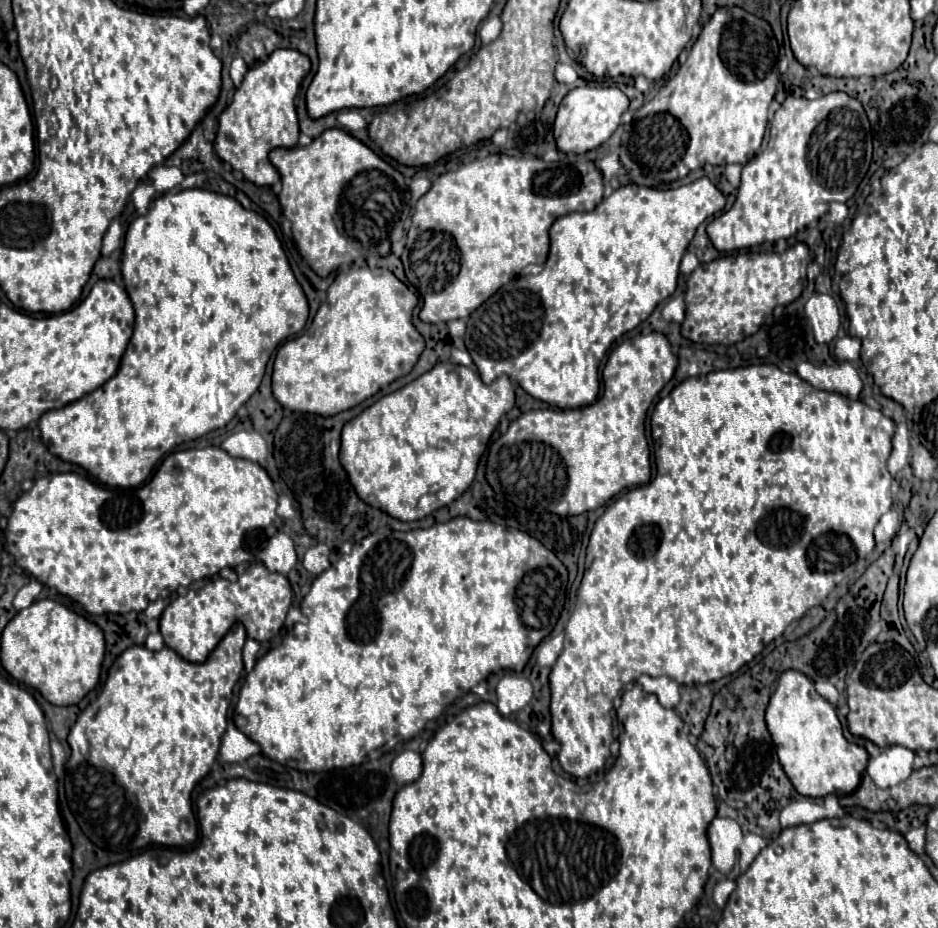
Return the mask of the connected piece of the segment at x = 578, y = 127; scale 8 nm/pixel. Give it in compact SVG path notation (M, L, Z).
M576 87L566 93L558 107L554 123L554 139L564 153L586 153L602 145L620 125L622 113L628 109L628 97L618 87Z

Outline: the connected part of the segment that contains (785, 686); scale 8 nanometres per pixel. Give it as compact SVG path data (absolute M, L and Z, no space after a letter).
M788 669L766 707L766 727L776 745L776 755L794 789L806 797L826 797L828 793L852 793L868 765L864 747L846 741L836 709L814 689L814 683L800 671Z

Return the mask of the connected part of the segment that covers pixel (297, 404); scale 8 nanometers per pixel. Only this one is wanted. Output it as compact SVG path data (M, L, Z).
M362 267L338 273L334 283L328 287L328 299L320 305L312 325L296 339L286 341L276 353L272 373L272 391L276 401L292 411L330 417L362 403L378 393L382 385L410 373L424 349L424 339L412 325L412 309L416 303L418 297L388 269Z

